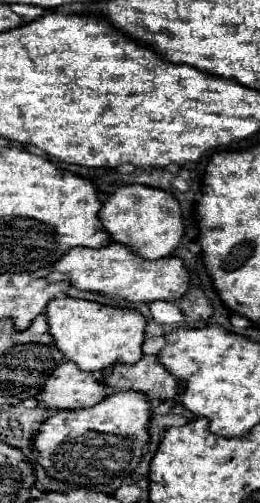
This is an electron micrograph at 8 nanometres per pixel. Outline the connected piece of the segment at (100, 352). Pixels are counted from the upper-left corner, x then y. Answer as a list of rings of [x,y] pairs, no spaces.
[[[59,298],[51,300],[45,308],[49,334],[53,336],[53,342],[59,352],[63,352],[63,358],[67,362],[75,362],[79,370],[83,372],[99,372],[113,364],[135,364],[141,360],[141,344],[145,340],[145,318],[129,308],[115,308],[115,306],[103,306],[89,300],[77,300],[77,298]]]

